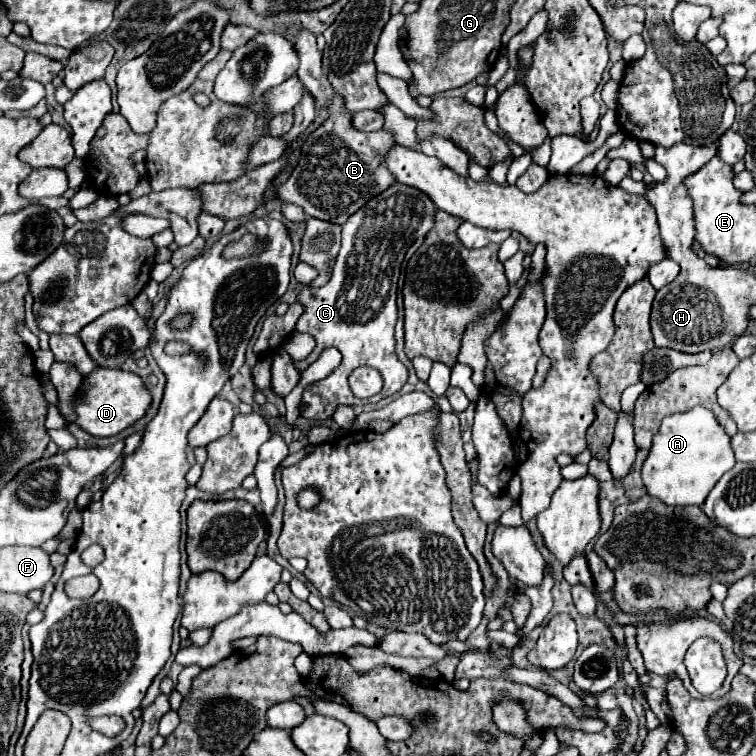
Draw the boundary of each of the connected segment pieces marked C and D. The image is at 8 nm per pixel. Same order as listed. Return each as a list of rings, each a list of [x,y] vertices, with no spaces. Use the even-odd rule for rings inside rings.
[[[392,183],[342,225],[342,247],[336,255],[330,281],[320,289],[304,287],[298,293],[296,301],[304,307],[304,313],[300,315],[296,329],[300,333],[310,333],[316,339],[316,349],[308,359],[298,361],[296,367],[304,371],[326,347],[336,347],[340,353],[348,353],[342,355],[342,363],[332,375],[306,387],[302,397],[306,409],[300,413],[304,419],[330,419],[338,405],[374,403],[374,399],[364,401],[354,397],[348,387],[348,375],[360,365],[378,369],[383,378],[384,385],[377,394],[377,402],[396,395],[406,383],[408,371],[394,353],[394,325],[398,317],[396,283],[406,249],[414,239],[424,237],[432,229],[434,211],[436,207],[428,195],[408,185]]]
[[[96,367],[84,377],[76,401],[76,425],[94,437],[112,437],[134,425],[150,409],[152,395],[140,375],[122,369]]]

